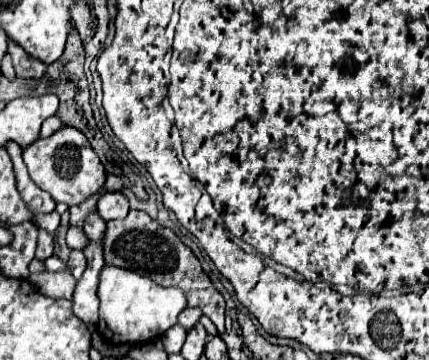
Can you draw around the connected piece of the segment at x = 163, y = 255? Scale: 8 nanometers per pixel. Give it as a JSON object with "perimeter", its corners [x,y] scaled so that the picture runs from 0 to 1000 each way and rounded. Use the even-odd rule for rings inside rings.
{"perimeter":[[[305,583],[287,611],[254,611],[245,639],[245,728],[259,739],[301,744],[375,794],[417,794],[441,850],[469,856],[501,900],[524,900],[524,833],[492,789],[487,767],[473,756],[469,728],[455,717],[445,689],[436,689],[403,639],[361,617],[343,589]]]}

